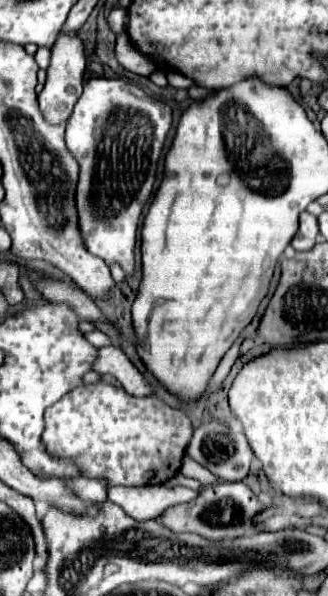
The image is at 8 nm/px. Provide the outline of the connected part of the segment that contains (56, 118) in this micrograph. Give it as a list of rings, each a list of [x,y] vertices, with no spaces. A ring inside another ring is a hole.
[[[76,35],[58,37],[54,47],[52,47],[52,61],[50,61],[50,67],[48,67],[46,85],[44,85],[42,93],[38,95],[40,113],[50,125],[62,125],[62,123],[66,123],[70,119],[70,113],[72,113],[80,93],[82,93],[84,67],[86,67],[86,57],[84,57],[82,41]]]

